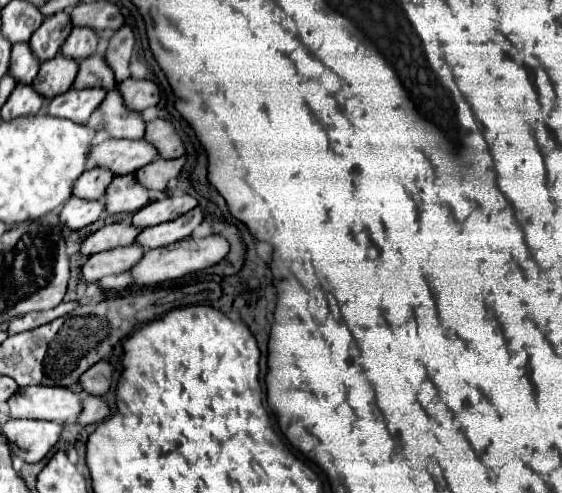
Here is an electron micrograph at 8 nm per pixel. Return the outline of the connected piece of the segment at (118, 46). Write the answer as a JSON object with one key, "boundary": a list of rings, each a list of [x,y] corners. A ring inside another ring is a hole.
{"boundary":[[[123,26],[115,32],[115,36],[109,40],[109,46],[105,50],[105,60],[115,72],[115,80],[123,82],[131,76],[129,62],[135,48],[135,34],[131,26]]]}

